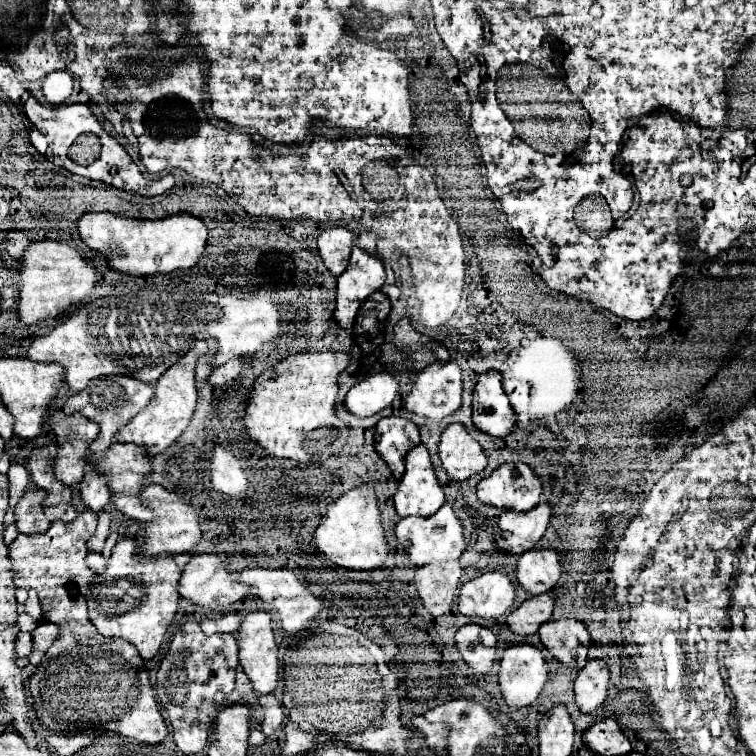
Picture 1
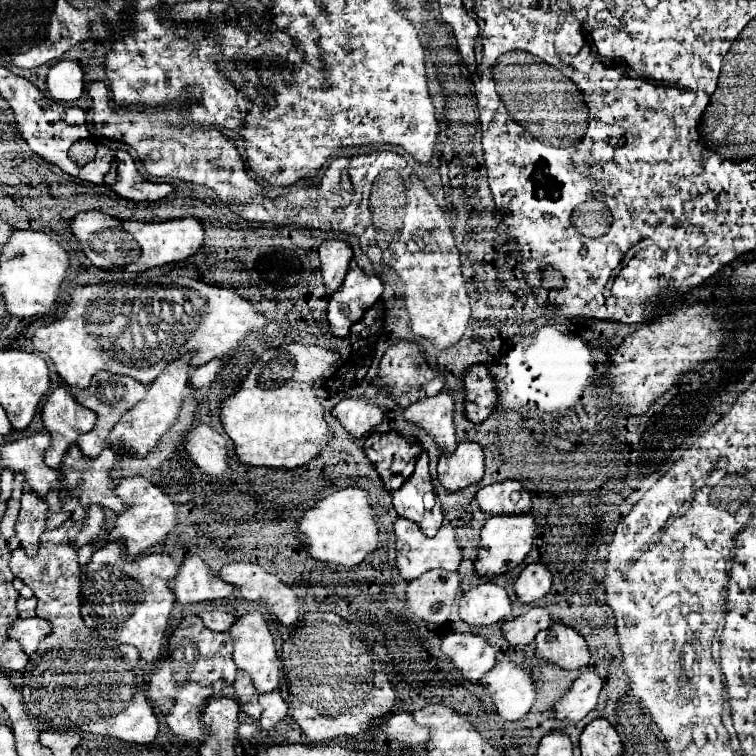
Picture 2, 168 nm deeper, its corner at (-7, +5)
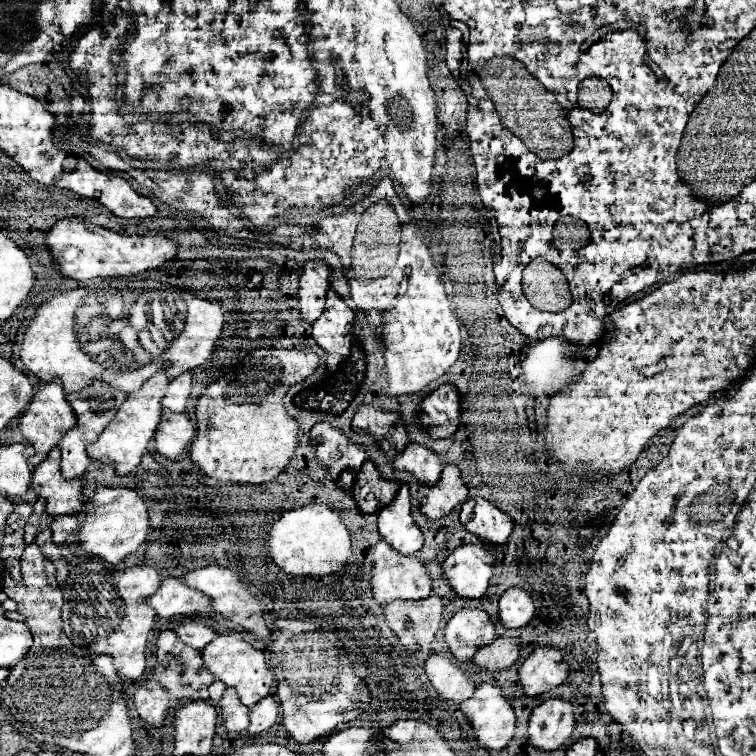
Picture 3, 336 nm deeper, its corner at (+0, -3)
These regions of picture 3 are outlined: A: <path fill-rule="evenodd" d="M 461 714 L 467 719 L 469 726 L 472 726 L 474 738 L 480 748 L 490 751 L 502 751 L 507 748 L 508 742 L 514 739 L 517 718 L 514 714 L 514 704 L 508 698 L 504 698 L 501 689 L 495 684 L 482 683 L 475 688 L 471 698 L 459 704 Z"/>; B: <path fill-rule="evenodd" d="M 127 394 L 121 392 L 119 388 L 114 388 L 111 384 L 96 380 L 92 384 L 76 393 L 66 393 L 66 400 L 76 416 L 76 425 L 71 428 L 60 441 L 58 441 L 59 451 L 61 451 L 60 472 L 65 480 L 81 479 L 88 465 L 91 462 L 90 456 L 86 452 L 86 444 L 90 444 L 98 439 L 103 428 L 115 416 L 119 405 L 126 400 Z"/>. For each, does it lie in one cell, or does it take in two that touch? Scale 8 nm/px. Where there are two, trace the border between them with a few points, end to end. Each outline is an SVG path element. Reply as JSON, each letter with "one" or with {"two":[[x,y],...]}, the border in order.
{"A":"one","B":"one"}

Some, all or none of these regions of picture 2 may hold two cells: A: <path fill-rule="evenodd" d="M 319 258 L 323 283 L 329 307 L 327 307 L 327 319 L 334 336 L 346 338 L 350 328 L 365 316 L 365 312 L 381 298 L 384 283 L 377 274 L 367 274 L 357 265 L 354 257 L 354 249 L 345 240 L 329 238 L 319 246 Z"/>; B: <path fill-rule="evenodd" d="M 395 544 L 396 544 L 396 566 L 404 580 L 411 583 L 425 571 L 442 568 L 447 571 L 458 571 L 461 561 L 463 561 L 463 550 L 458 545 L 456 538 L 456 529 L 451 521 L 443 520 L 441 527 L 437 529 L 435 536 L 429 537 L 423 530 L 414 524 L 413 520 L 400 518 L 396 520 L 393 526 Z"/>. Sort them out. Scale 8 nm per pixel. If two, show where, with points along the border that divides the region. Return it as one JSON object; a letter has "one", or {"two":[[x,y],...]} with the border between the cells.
{"A":{"two":[[353,258],[348,265],[344,279],[329,297]]},"B":"one"}

